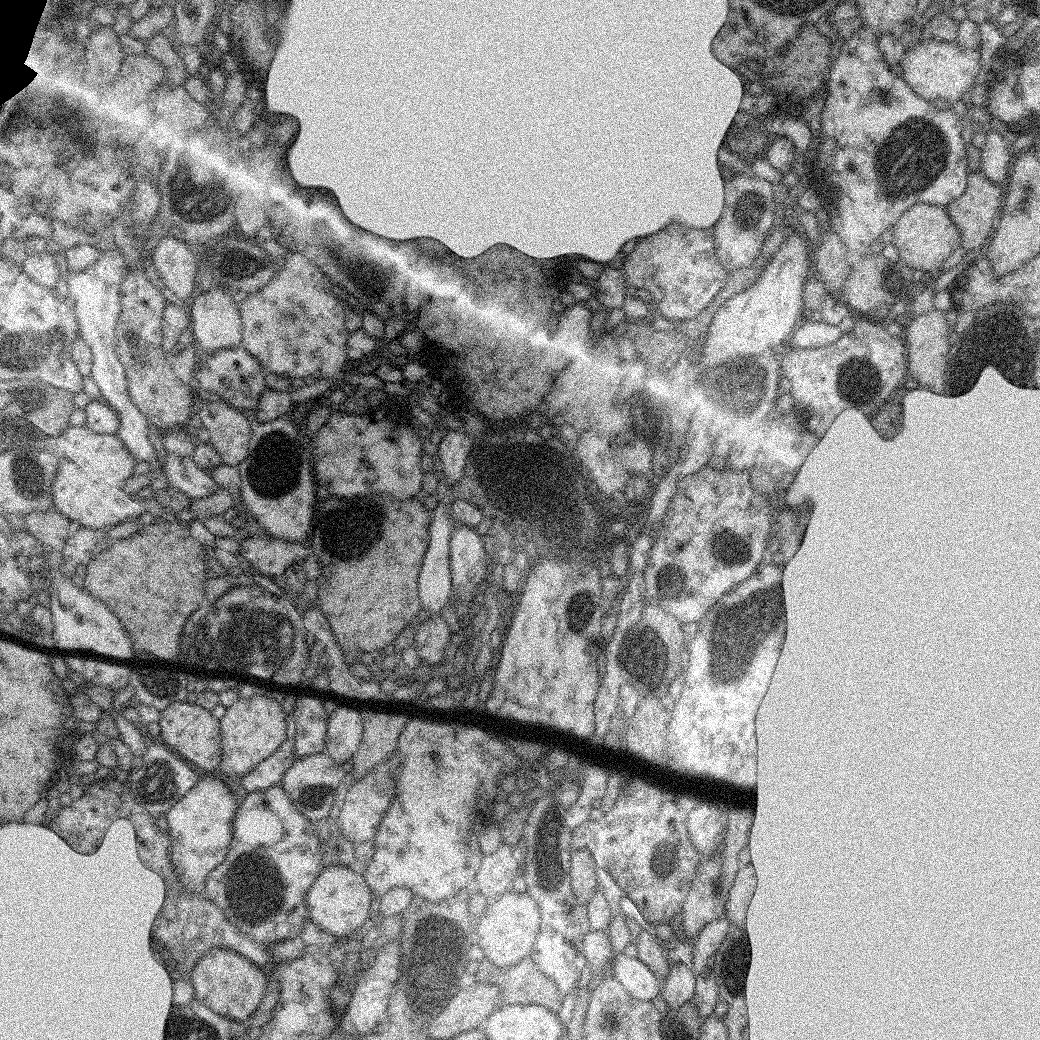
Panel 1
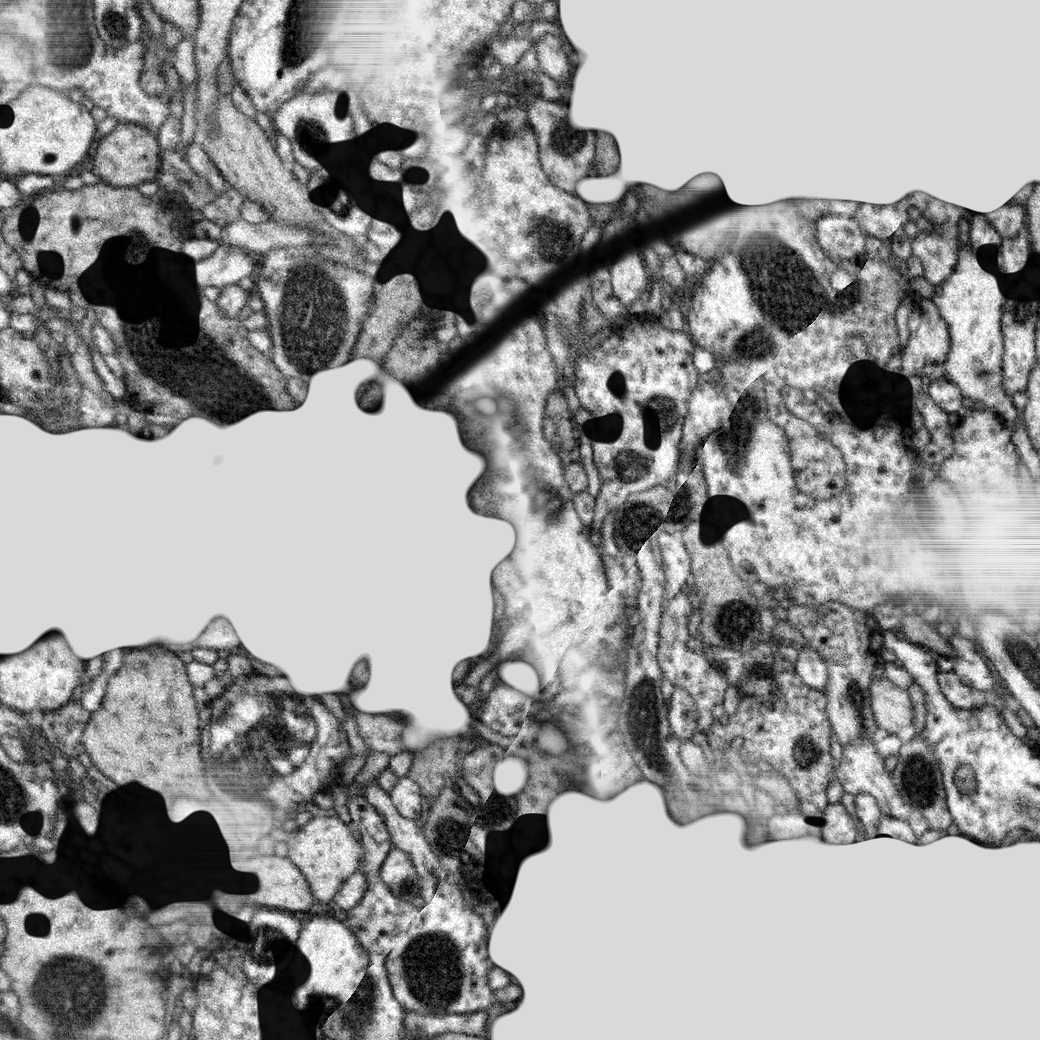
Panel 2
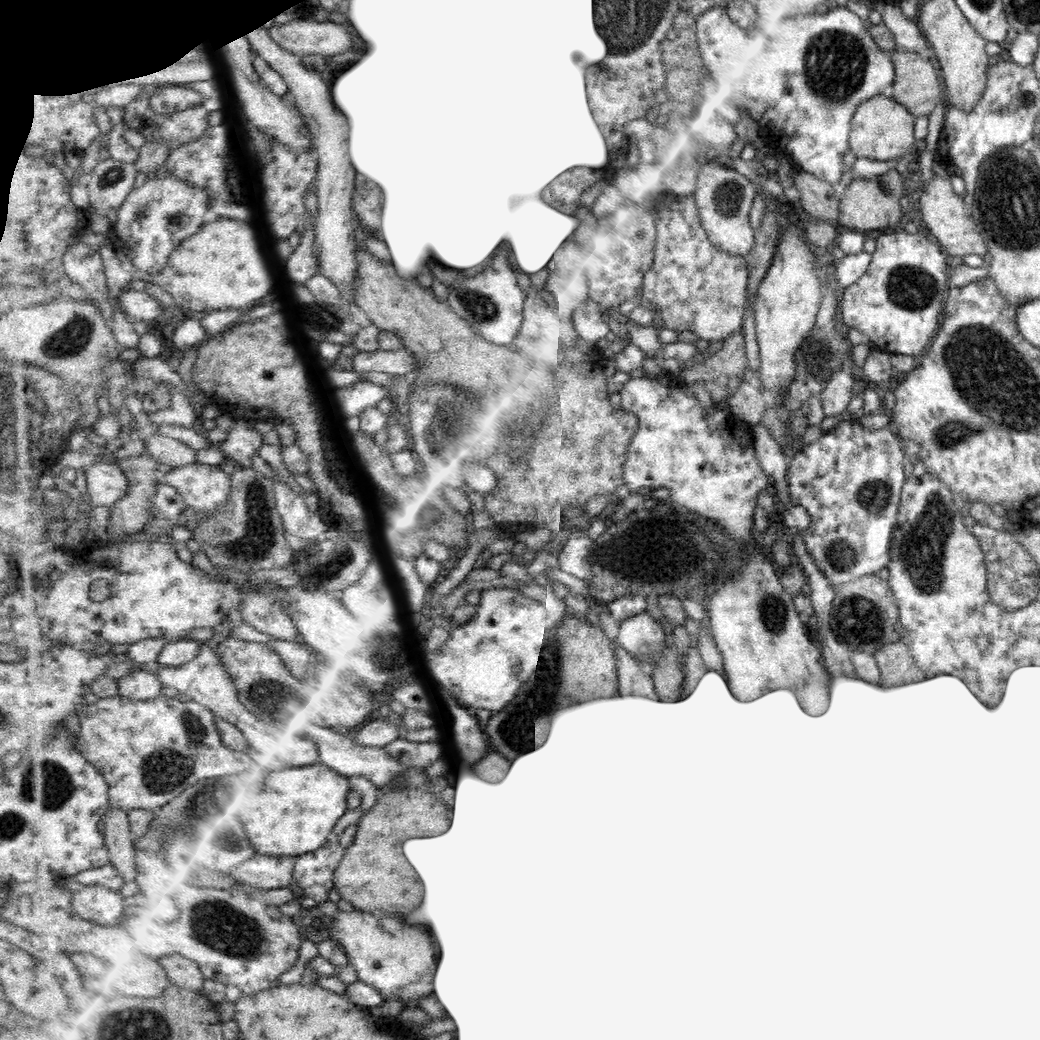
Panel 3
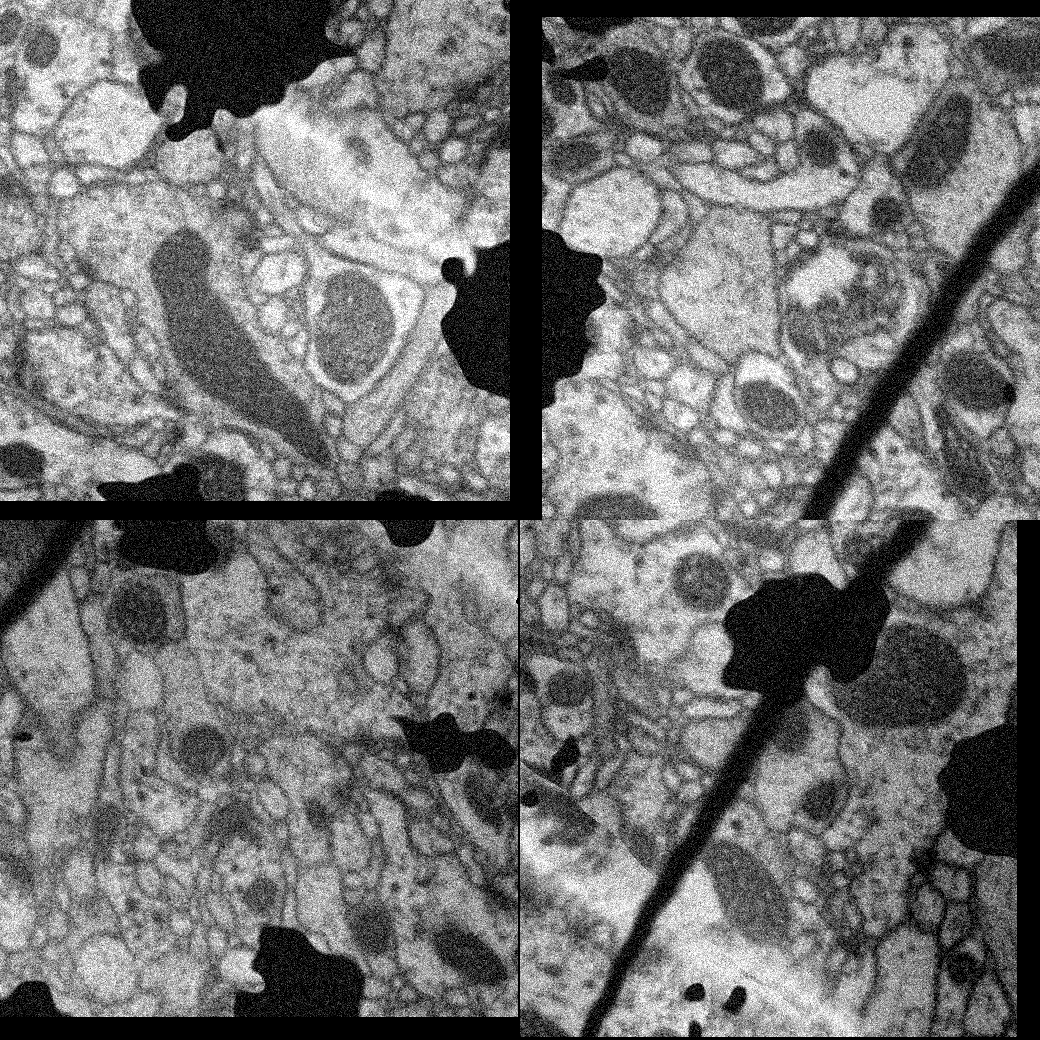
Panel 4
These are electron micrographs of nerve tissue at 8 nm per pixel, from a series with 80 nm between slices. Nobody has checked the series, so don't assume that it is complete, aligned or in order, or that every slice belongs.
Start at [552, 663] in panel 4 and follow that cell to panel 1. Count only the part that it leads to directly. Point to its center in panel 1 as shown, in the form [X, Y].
[744, 219]

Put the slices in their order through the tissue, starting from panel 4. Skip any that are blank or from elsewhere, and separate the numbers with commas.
4, 2, 3, 1

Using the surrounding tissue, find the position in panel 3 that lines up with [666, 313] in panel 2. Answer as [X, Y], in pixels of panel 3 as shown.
[873, 408]

